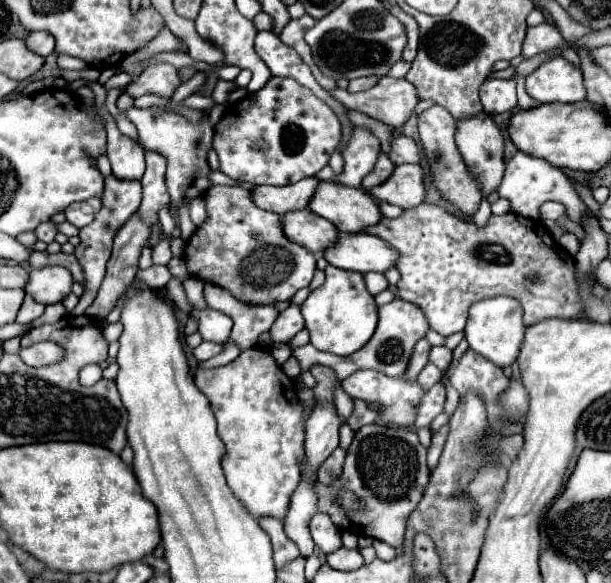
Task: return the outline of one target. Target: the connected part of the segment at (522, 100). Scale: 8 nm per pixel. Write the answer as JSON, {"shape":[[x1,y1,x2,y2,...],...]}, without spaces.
{"shape":[[520,76,516,82,518,82,518,106,520,106,520,108,524,108,524,110,530,110,530,108,540,106,540,102,532,100,532,98,524,92,524,78]]}

